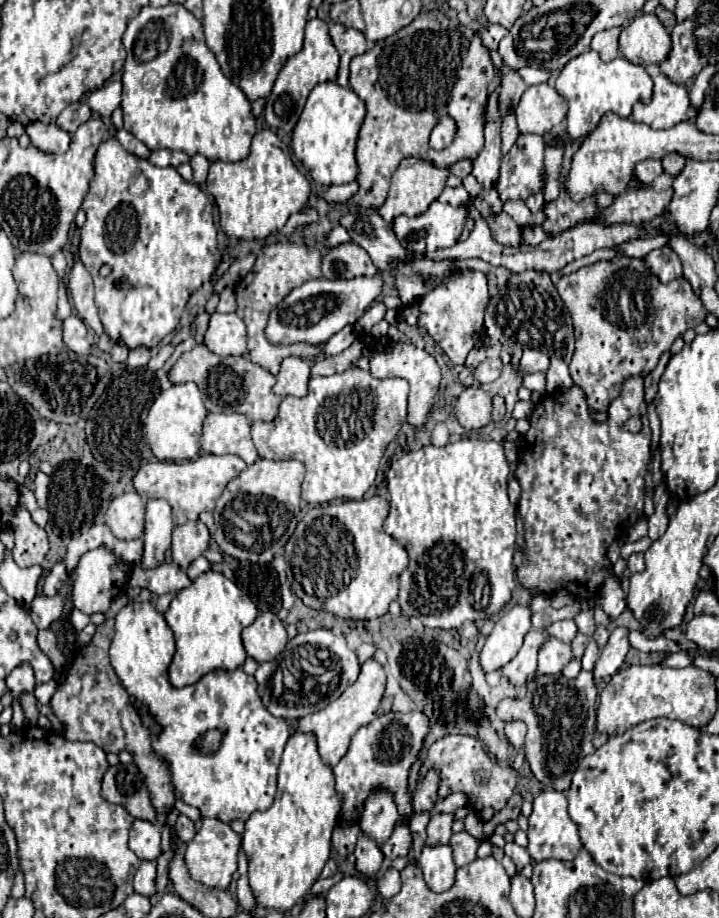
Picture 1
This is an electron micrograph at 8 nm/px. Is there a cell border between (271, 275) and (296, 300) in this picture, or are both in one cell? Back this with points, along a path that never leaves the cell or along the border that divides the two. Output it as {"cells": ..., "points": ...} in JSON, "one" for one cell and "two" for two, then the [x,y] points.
{"cells":"two","points":[[321,345],[299,343],[276,346],[268,342],[264,330],[272,310],[279,306],[280,302],[292,290],[302,286],[304,282],[323,277]]}

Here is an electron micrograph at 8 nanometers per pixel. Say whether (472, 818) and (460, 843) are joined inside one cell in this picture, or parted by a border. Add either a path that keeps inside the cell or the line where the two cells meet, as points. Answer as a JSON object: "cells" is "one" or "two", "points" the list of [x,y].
{"cells":"two","points":[[464,830],[466,830],[471,836],[474,836],[477,840],[480,840],[481,842]]}

